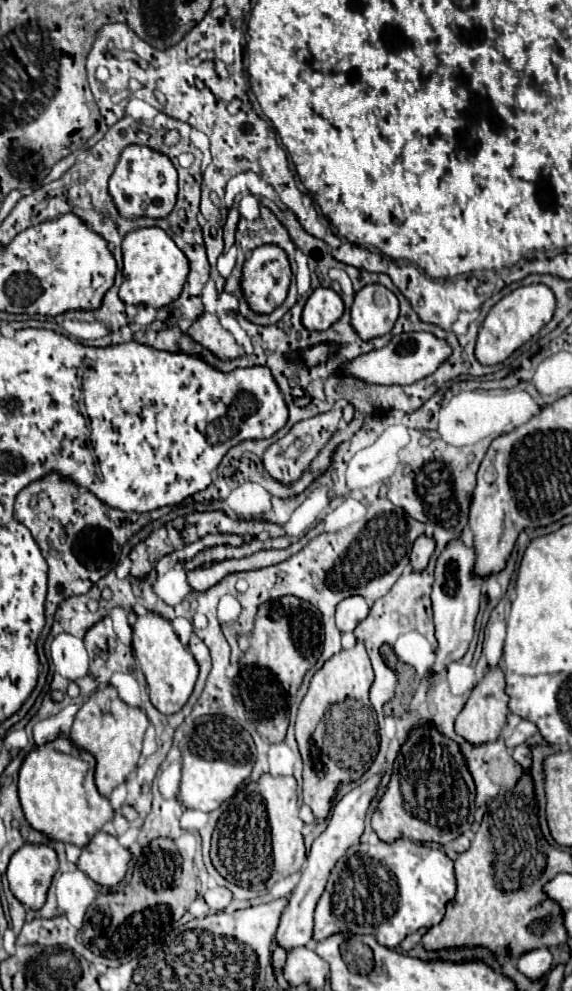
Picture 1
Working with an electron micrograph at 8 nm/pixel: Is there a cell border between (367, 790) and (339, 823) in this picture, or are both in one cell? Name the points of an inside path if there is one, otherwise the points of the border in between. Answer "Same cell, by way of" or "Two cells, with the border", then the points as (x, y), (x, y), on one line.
Same cell, by way of (355, 810)

